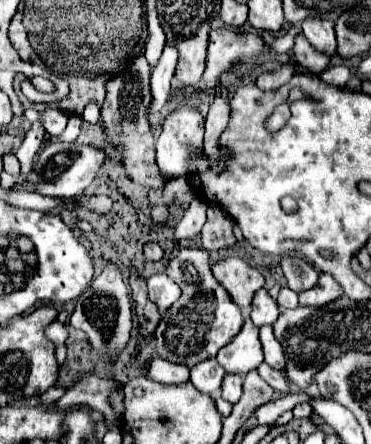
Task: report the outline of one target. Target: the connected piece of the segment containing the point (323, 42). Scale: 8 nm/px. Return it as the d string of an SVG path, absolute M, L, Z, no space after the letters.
M312 18L304 20L302 34L318 52L324 54L336 52L336 34L334 34L334 24L330 20L312 20Z

